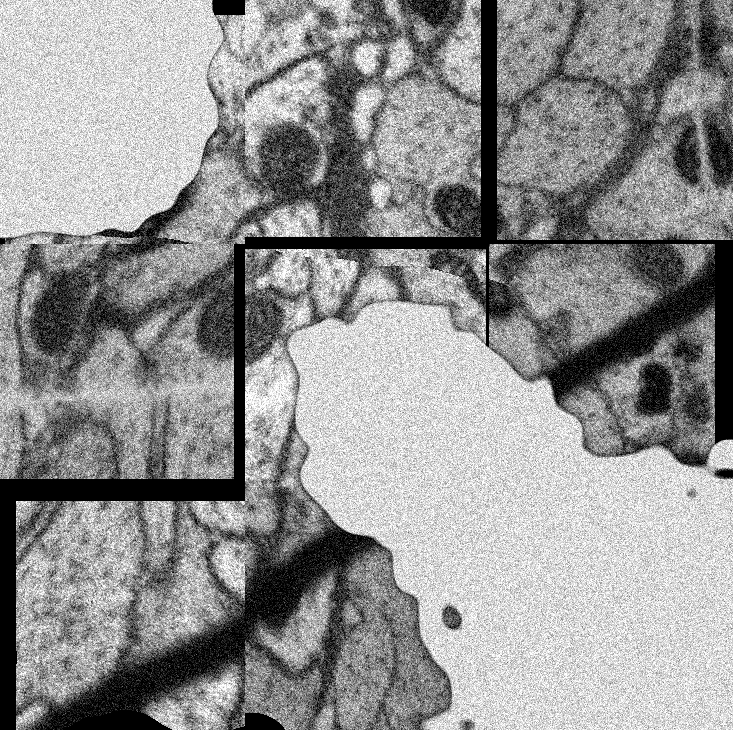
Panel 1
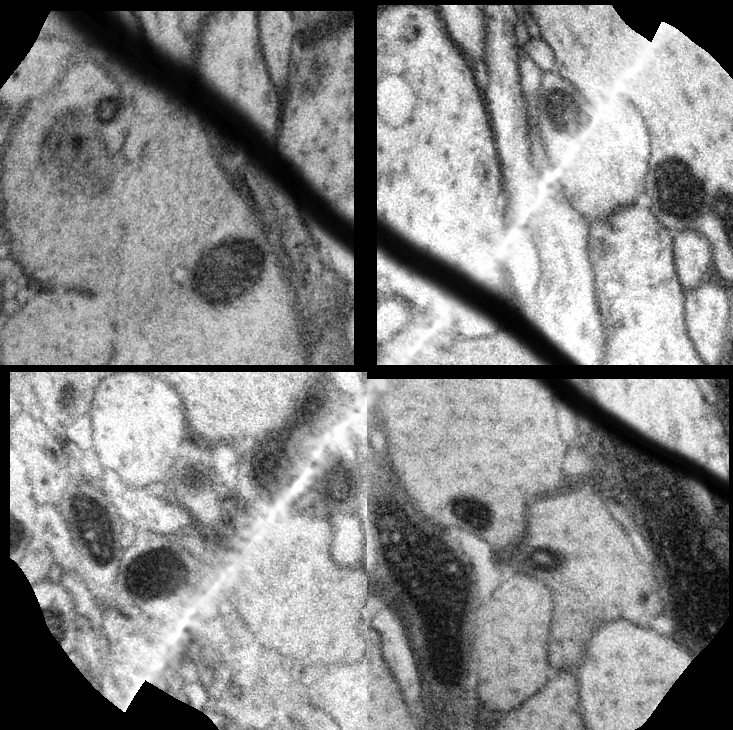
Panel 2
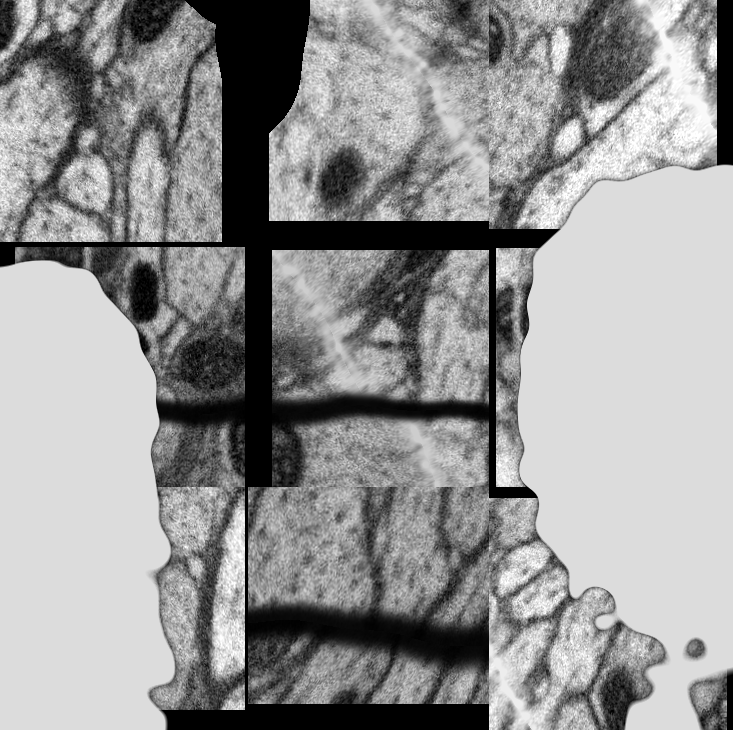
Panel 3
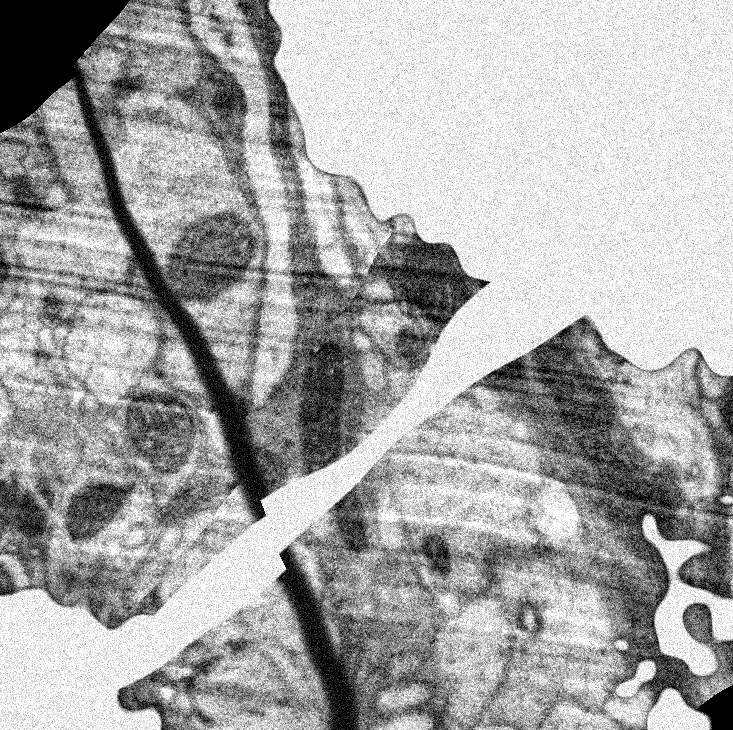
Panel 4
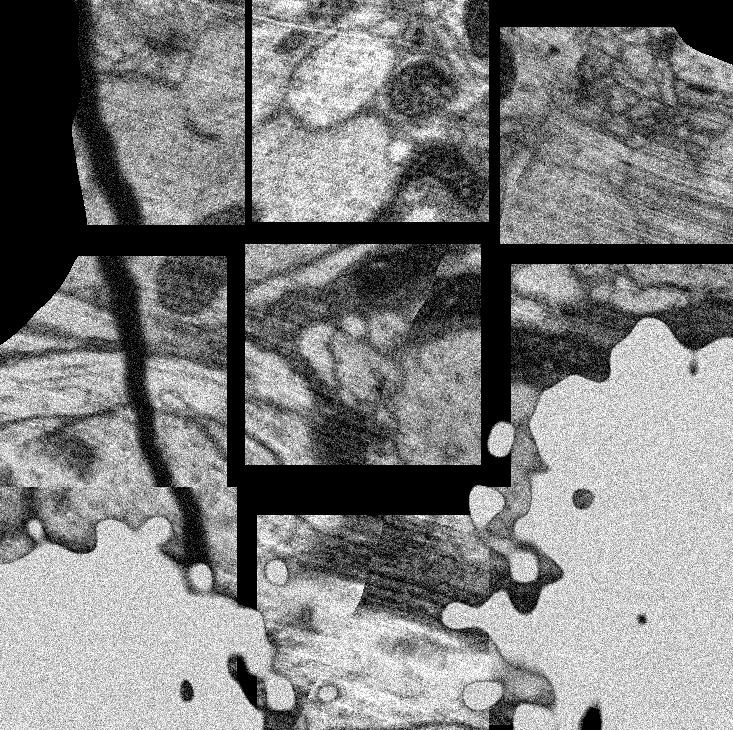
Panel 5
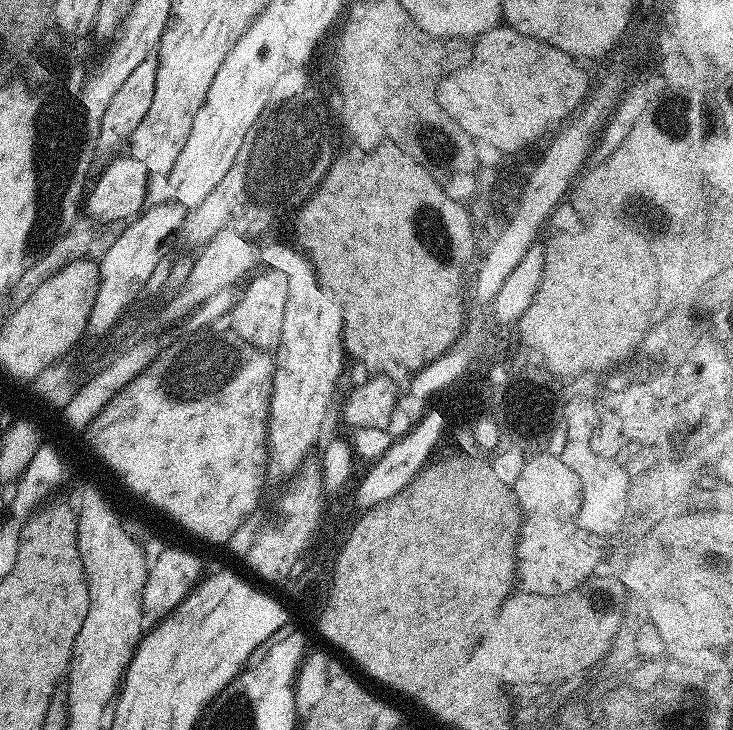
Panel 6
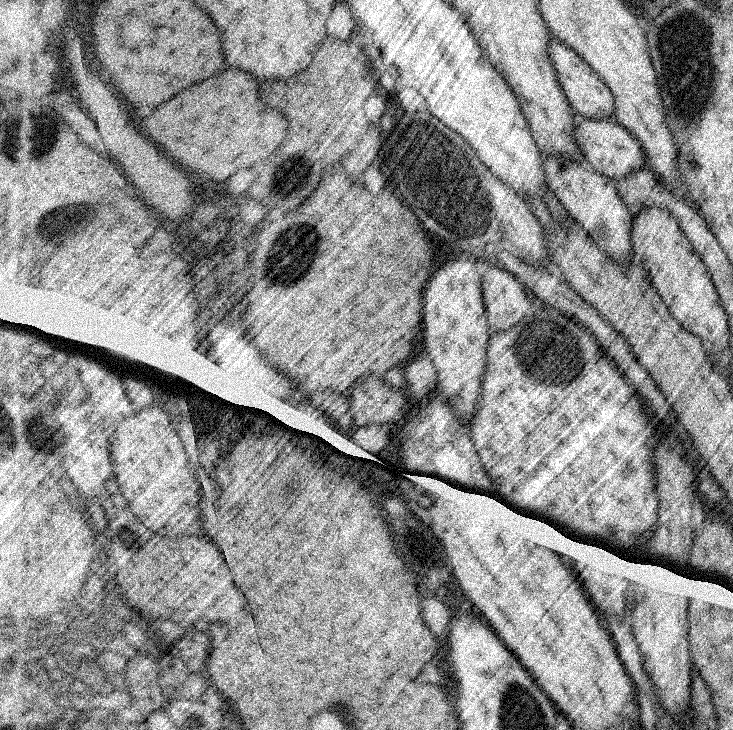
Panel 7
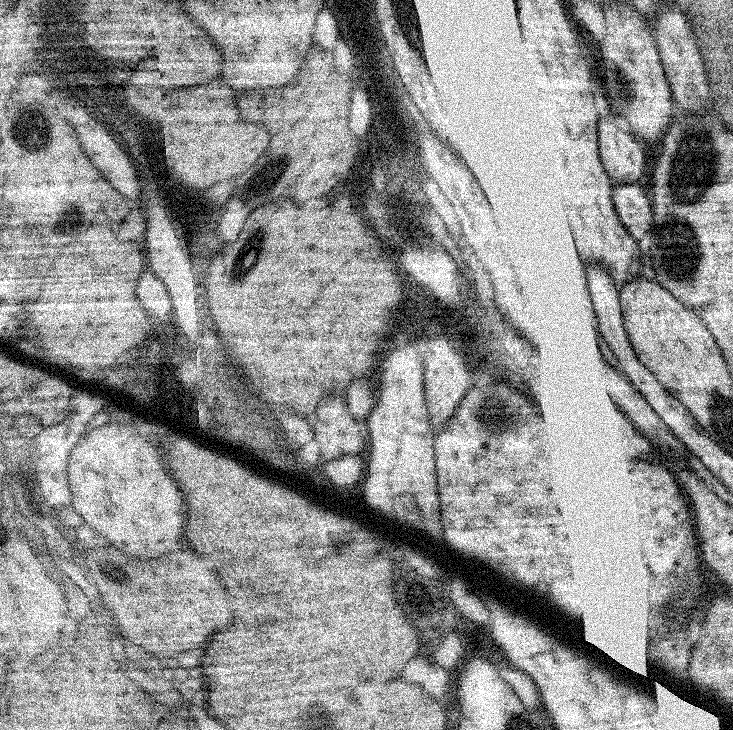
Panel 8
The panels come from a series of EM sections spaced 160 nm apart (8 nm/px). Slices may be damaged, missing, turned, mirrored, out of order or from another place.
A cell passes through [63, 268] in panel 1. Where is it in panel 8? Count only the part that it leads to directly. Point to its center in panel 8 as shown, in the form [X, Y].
[675, 348]

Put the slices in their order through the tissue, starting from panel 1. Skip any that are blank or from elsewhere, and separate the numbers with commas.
1, 3, 7, 6, 8, 2, 5, 4

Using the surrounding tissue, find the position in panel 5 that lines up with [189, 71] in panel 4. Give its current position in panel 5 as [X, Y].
[87, 278]

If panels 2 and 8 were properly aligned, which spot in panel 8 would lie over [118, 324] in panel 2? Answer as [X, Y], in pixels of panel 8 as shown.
[226, 565]

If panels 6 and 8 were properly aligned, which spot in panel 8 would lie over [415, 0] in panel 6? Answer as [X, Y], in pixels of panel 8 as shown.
[289, 62]

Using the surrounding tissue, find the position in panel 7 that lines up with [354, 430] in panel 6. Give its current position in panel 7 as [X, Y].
[398, 419]

